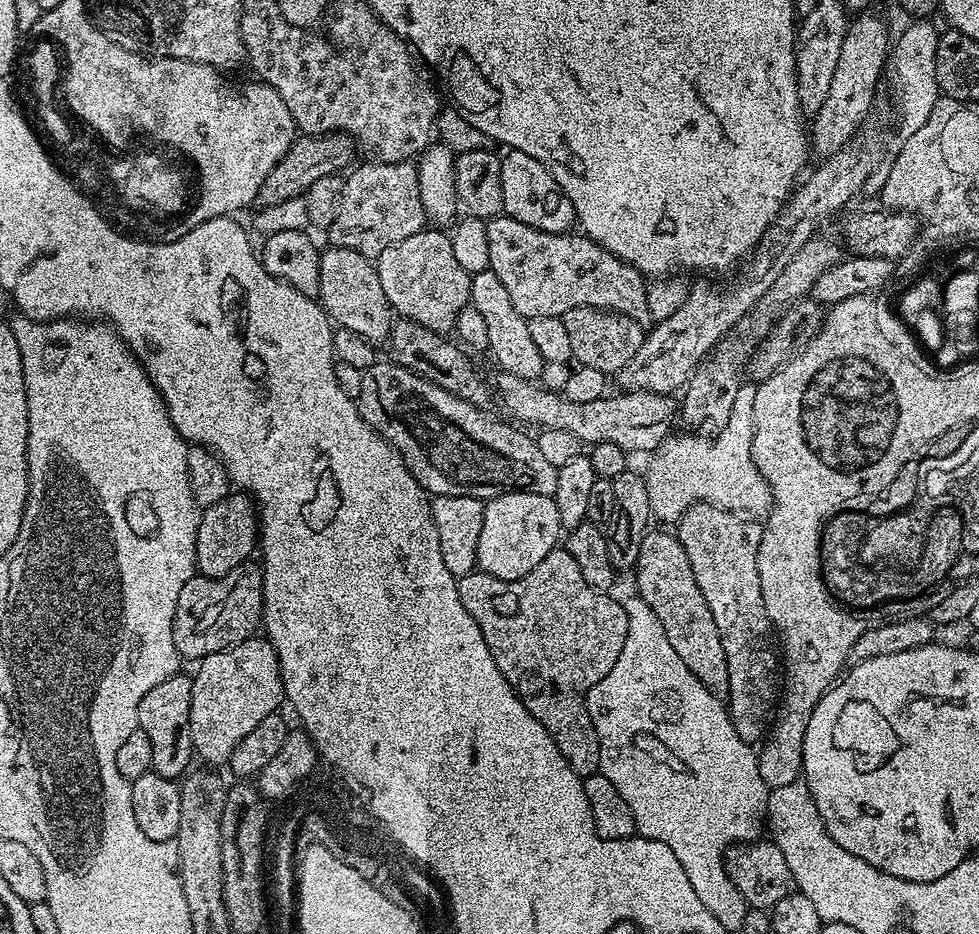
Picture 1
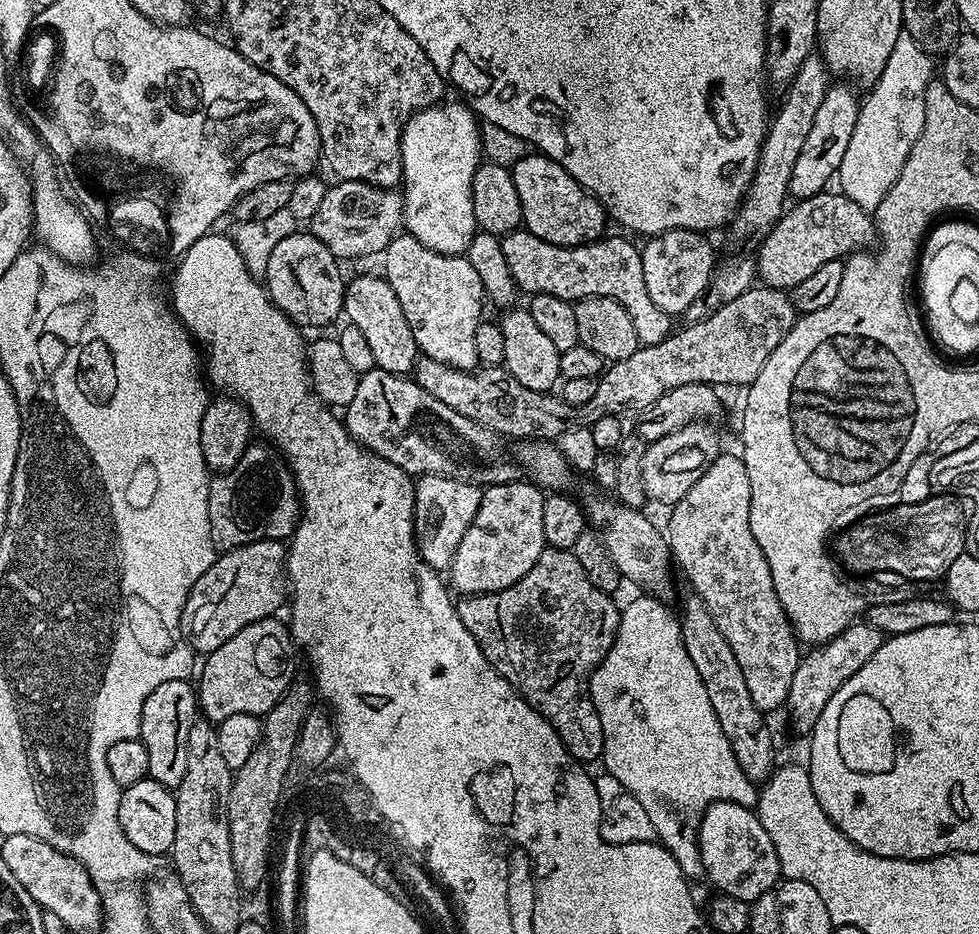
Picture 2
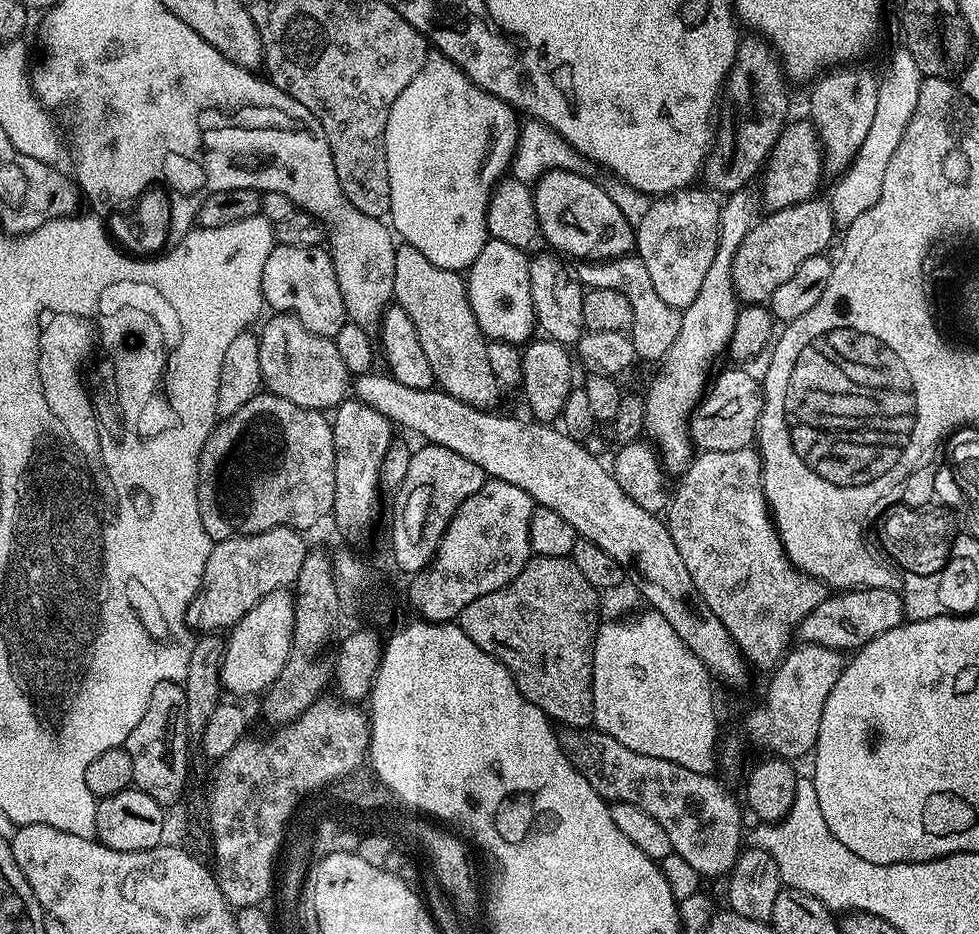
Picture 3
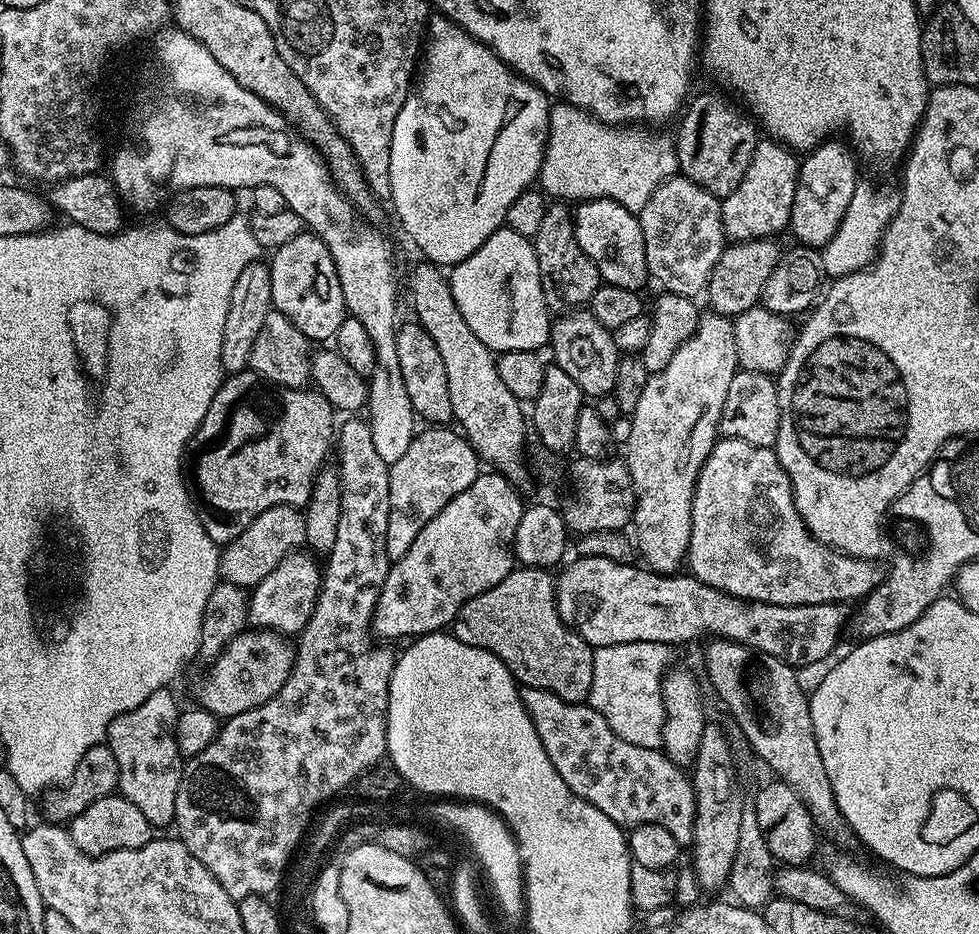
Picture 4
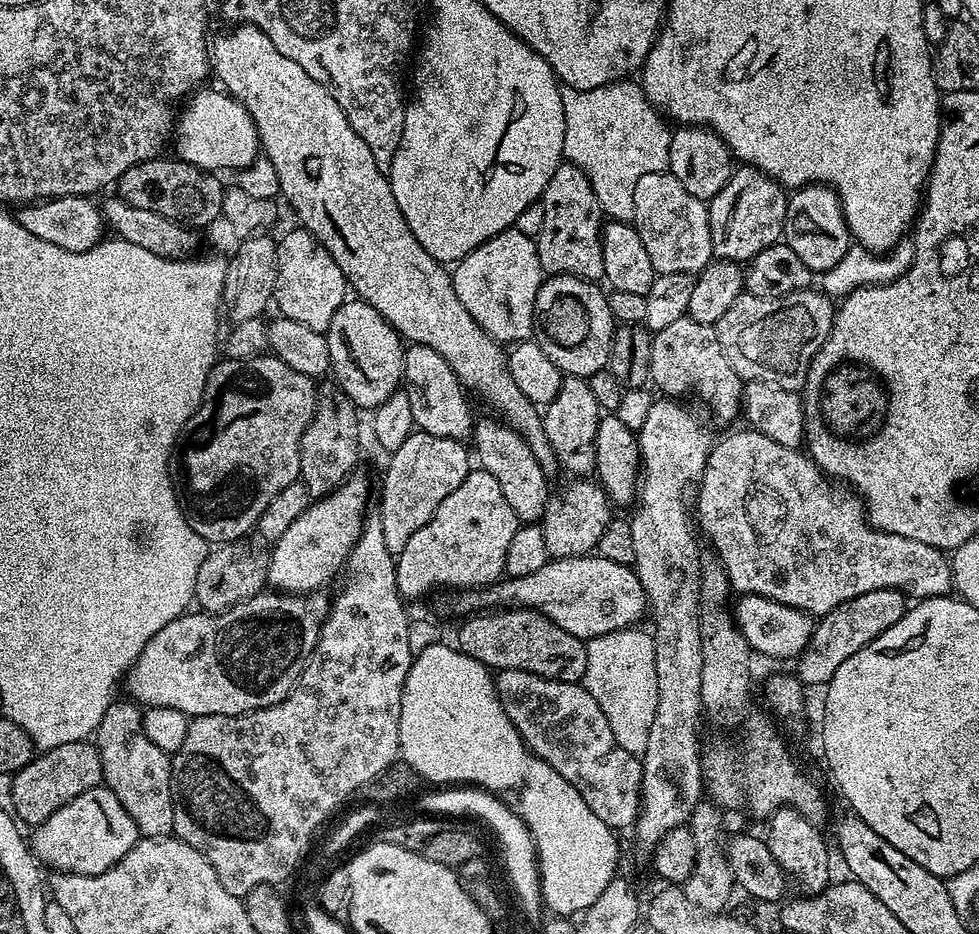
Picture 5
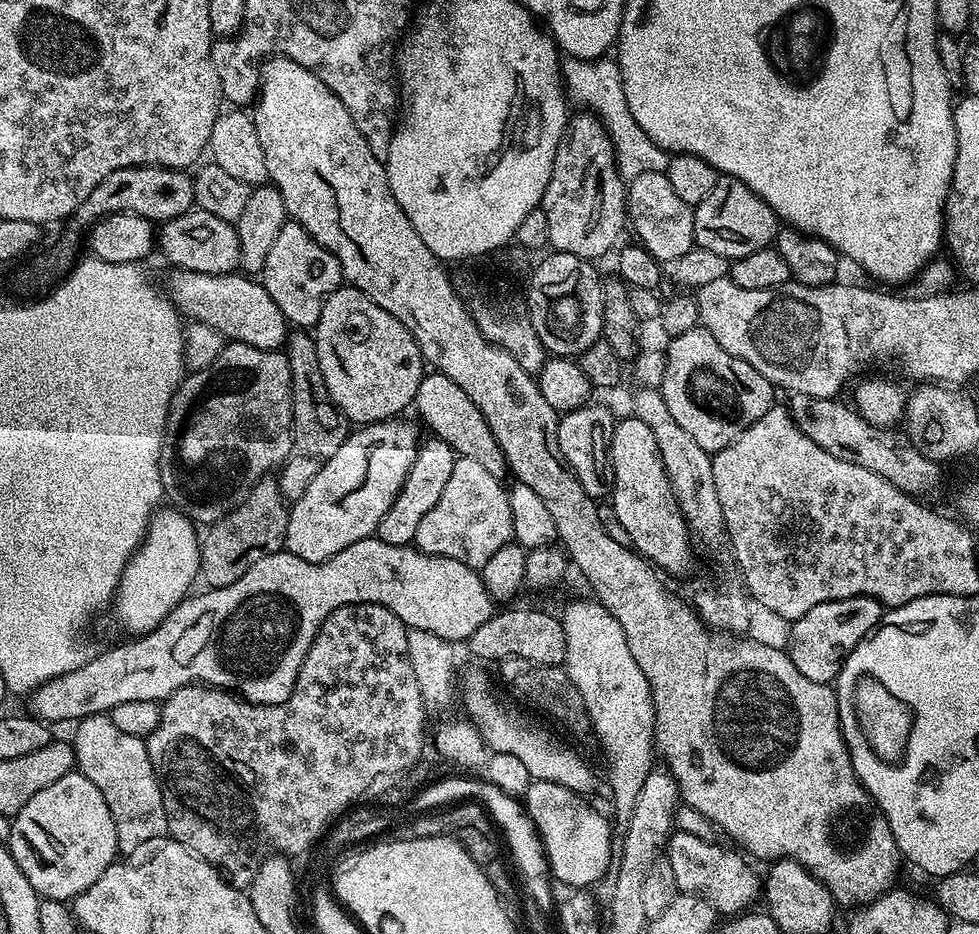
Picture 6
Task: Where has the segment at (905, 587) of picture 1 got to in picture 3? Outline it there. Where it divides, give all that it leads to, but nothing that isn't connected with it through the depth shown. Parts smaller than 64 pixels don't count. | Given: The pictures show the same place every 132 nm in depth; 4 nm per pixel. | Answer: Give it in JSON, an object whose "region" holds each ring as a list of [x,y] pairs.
{"region":[[[901,502],[888,507],[878,516],[879,524],[884,527],[878,543],[888,551],[889,558],[905,573],[932,575],[935,571],[942,571],[952,550],[954,531],[951,522],[936,512],[930,512],[927,507],[909,508]]]}

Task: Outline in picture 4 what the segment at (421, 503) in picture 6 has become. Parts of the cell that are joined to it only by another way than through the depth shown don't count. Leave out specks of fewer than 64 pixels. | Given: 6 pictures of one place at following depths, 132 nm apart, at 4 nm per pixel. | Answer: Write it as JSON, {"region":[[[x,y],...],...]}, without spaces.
{"region":[[[428,426],[417,431],[407,447],[406,454],[391,464],[388,470],[388,521],[386,522],[386,554],[389,561],[400,560],[418,530],[450,502],[470,482],[474,482],[482,471],[482,461],[471,444],[459,431],[451,432],[448,426]]]}

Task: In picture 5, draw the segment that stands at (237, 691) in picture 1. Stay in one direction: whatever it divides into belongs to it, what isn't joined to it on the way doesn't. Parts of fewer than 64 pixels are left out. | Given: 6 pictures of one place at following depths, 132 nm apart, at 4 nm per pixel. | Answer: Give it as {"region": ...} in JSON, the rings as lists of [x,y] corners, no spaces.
{"region":[[[360,470],[353,472],[331,495],[324,496],[321,500],[312,500],[308,509],[299,514],[290,528],[271,545],[268,558],[268,584],[273,589],[295,592],[319,591],[328,586],[324,584],[330,583],[335,576],[337,579],[338,573],[348,560],[354,542],[358,542],[362,534],[366,513],[369,511],[368,480],[362,472]]]}

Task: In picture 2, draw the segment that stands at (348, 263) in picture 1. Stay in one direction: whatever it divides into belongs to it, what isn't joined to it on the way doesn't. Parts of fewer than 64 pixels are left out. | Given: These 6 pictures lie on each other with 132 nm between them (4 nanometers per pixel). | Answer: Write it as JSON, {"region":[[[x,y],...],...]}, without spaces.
{"region":[[[383,275],[356,276],[353,280],[351,277],[344,290],[343,315],[347,323],[362,330],[370,351],[374,354],[376,367],[399,376],[411,373],[415,369],[418,349],[414,342],[414,334],[410,330],[410,322],[406,322],[406,314],[402,314],[398,294],[394,294],[390,282],[384,279]]]}

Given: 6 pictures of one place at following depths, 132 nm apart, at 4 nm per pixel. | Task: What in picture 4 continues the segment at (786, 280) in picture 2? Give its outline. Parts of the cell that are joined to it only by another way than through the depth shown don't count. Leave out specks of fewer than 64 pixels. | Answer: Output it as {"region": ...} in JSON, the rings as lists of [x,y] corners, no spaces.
{"region":[[[772,238],[729,243],[718,258],[718,262],[714,263],[709,275],[706,287],[707,307],[729,318],[741,316],[746,310],[757,307],[760,304],[762,286],[766,286],[766,278],[770,278],[774,266],[782,255],[782,248],[776,243],[777,241]]]}

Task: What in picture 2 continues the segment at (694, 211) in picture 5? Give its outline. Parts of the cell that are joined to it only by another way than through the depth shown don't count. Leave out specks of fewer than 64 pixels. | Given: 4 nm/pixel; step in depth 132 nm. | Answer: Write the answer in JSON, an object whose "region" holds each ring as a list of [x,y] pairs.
{"region":[[[675,228],[651,237],[641,249],[646,290],[650,298],[671,316],[686,311],[699,297],[705,295],[716,268],[714,250],[705,233]]]}

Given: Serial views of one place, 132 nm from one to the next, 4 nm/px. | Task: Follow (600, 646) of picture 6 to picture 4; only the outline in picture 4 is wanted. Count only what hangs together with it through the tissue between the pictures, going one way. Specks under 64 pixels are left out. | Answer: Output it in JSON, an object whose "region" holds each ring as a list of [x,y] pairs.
{"region":[[[626,642],[593,651],[594,674],[587,703],[606,718],[618,738],[626,738],[626,742],[634,742],[634,746],[660,748],[664,743],[662,686],[664,674],[670,667],[668,652],[669,645],[654,642]]]}

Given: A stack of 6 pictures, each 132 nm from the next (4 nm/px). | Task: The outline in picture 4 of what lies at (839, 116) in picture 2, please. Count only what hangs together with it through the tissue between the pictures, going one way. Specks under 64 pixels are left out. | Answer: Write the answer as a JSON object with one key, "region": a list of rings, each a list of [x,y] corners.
{"region":[[[771,138],[757,139],[754,154],[750,154],[750,166],[746,166],[746,174],[742,174],[742,182],[720,200],[722,226],[729,241],[776,238],[783,228],[785,231],[791,225],[800,161],[801,157],[787,144],[779,144]]]}

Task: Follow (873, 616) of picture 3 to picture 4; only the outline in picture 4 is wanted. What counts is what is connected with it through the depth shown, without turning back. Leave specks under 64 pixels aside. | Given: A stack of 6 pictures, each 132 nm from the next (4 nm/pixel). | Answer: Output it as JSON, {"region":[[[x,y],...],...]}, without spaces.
{"region":[[[580,556],[576,558],[576,561],[573,564],[565,563],[563,567],[559,569],[558,575],[555,577],[556,582],[556,605],[558,606],[558,612],[560,617],[562,618],[564,624],[567,628],[572,628],[576,631],[582,639],[584,639],[593,650],[598,648],[605,648],[606,646],[618,646],[619,644],[625,644],[626,642],[654,642],[655,644],[667,644],[669,646],[675,646],[675,644],[688,644],[691,640],[700,640],[703,636],[708,636],[707,638],[719,638],[721,640],[733,640],[736,644],[745,644],[747,648],[753,648],[754,651],[760,652],[762,654],[774,654],[774,658],[778,658],[782,662],[786,662],[787,664],[791,664],[793,668],[797,670],[803,670],[807,664],[816,664],[819,660],[824,660],[828,655],[831,654],[832,651],[836,648],[836,643],[840,640],[840,635],[843,634],[844,628],[846,632],[846,625],[849,623],[850,615],[848,616],[848,612],[843,603],[837,602],[835,604],[807,604],[806,606],[782,606],[781,604],[767,604],[766,602],[762,602],[761,600],[739,600],[736,596],[727,596],[724,592],[720,592],[717,588],[712,586],[706,586],[698,577],[691,574],[683,574],[684,576],[680,576],[681,574],[661,574],[659,572],[654,572],[649,570],[647,567],[639,566],[640,568],[636,568],[637,565],[635,563],[630,564],[619,564],[618,562],[610,562],[610,558],[594,558],[593,556]]]}

